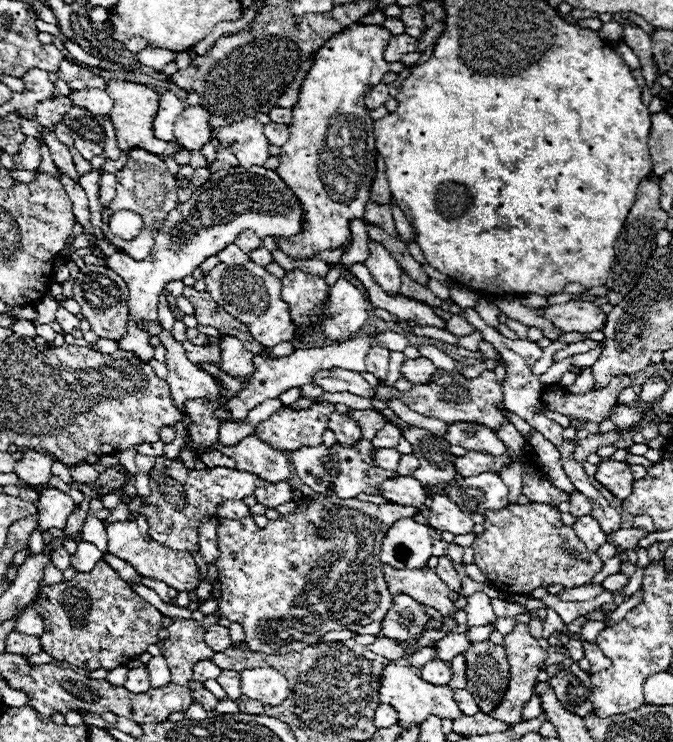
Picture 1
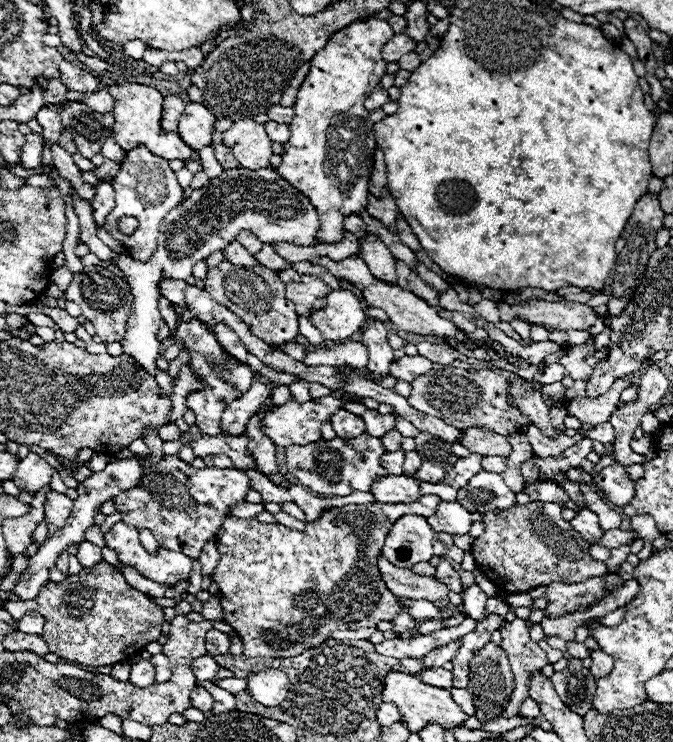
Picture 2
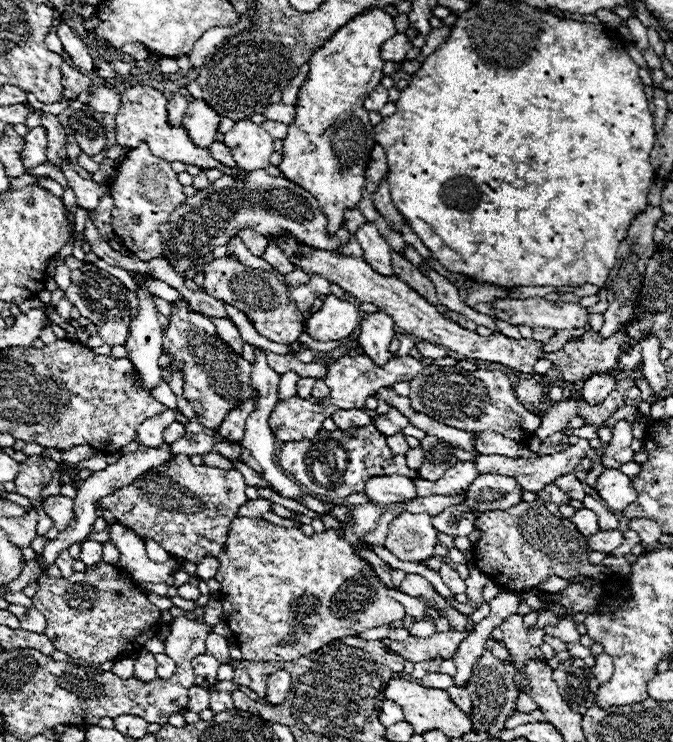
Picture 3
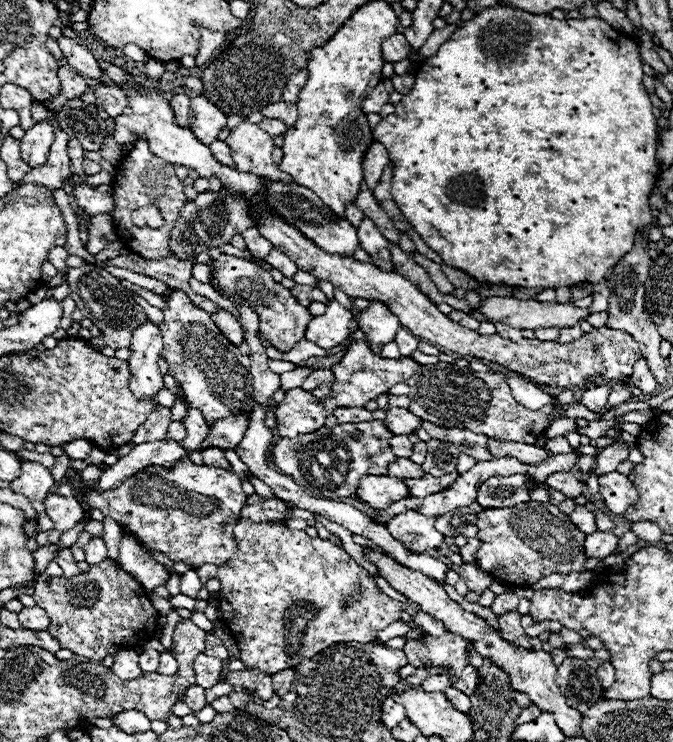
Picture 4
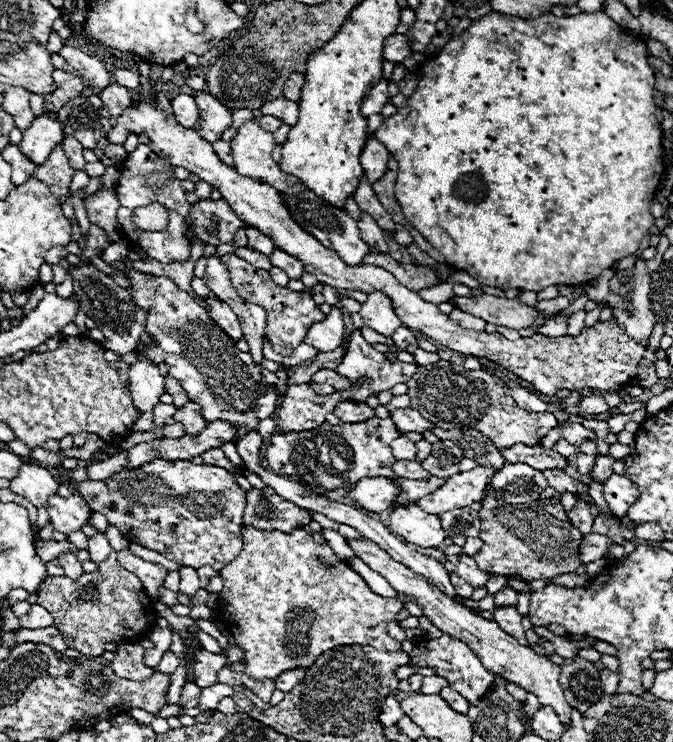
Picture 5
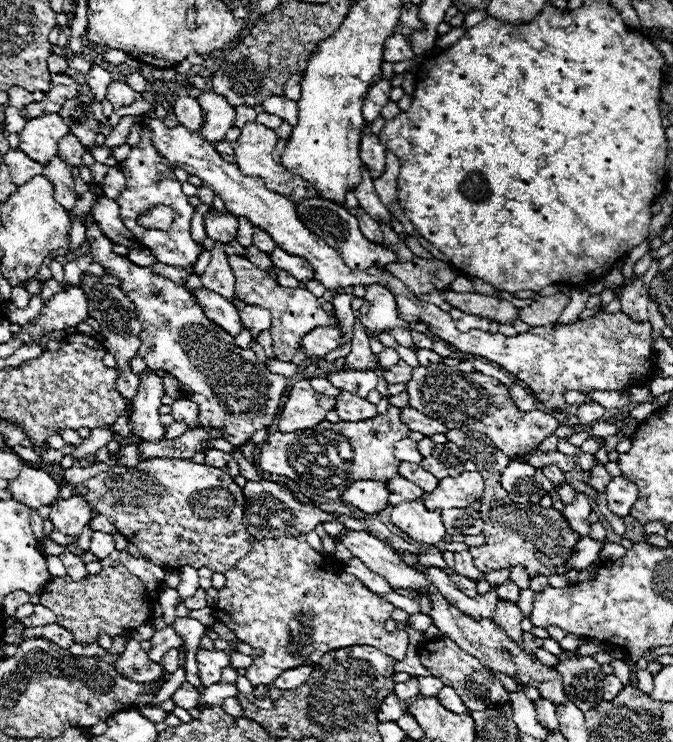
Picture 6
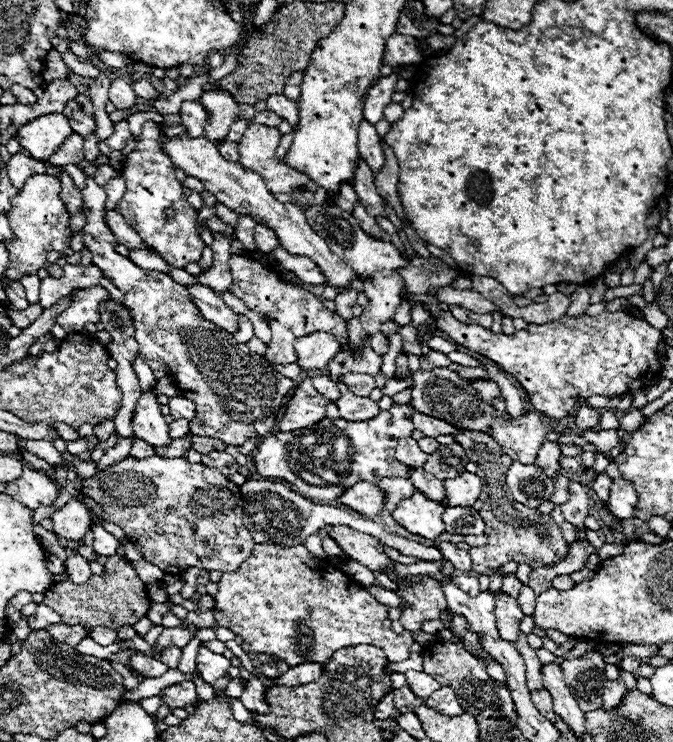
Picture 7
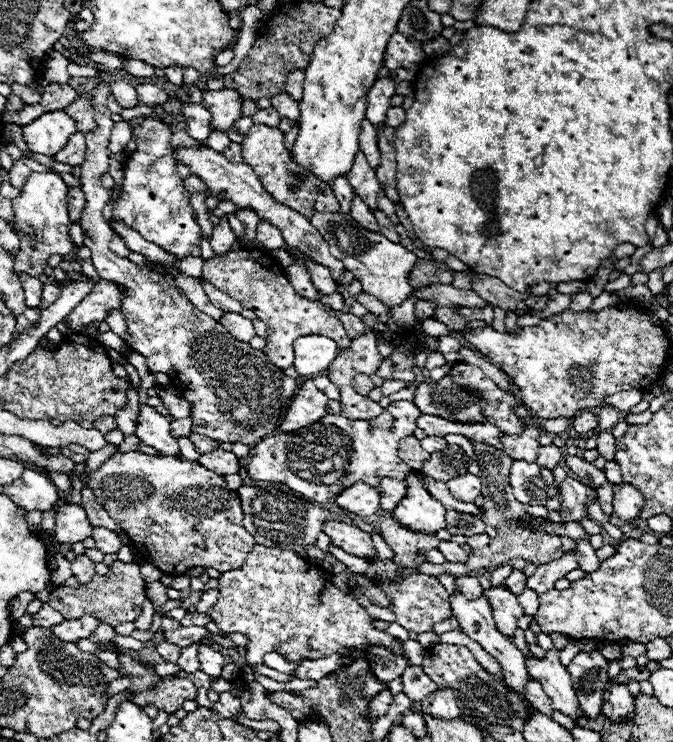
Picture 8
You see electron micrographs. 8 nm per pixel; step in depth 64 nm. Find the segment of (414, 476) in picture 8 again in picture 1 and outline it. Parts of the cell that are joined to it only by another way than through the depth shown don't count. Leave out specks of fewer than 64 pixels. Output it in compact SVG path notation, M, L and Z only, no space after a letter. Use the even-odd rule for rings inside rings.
M400 518L384 536L380 560L392 568L422 568L432 556L432 530L414 518Z

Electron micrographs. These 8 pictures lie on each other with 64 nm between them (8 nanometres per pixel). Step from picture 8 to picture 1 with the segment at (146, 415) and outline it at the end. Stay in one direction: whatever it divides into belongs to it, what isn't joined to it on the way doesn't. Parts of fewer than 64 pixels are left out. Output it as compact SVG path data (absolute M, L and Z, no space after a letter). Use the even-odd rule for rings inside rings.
M238 166L214 172L206 184L194 190L188 202L178 204L178 208L168 214L162 232L158 234L158 250L154 250L146 260L134 260L122 252L106 258L106 266L118 272L130 290L128 334L118 342L120 348L134 352L142 362L150 362L154 358L154 346L150 344L152 334L138 328L138 322L158 322L158 296L164 290L164 284L192 276L196 266L200 266L208 256L222 252L242 230L254 230L258 238L292 238L300 234L302 228L302 206L274 170L262 166Z

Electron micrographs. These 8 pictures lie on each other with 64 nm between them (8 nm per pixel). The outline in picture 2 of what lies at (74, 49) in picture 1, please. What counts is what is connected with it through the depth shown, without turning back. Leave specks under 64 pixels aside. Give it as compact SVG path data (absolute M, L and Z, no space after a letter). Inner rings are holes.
M78 54L78 60L82 62L82 64L86 64L92 72L96 72L96 74L104 74L108 68L106 68L106 62L102 62L102 60L98 60L98 58L90 58L90 56L84 56L84 54Z

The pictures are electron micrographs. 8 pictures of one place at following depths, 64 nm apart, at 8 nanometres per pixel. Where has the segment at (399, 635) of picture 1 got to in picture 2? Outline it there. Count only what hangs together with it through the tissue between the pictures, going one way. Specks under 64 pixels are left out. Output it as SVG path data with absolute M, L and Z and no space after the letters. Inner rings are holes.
M402 608L402 612L396 616L396 620L392 620L394 622L394 630L396 632L400 632L400 634L410 634L410 636L416 636L416 620L412 618L412 616L408 616L408 612ZM402 614L406 614L406 616L402 616Z

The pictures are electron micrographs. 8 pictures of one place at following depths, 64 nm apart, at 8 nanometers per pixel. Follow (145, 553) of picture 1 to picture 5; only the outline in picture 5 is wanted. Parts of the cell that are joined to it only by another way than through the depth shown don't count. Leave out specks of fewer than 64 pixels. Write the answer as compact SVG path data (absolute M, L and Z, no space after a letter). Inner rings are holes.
M120 550L118 552L118 562L122 564L122 568L126 568L128 572L134 572L140 580L142 580L142 586L146 588L146 594L156 600L156 594L158 594L158 588L162 586L168 570L162 568L160 564L154 564L154 562L146 562L142 558L136 558L130 550Z

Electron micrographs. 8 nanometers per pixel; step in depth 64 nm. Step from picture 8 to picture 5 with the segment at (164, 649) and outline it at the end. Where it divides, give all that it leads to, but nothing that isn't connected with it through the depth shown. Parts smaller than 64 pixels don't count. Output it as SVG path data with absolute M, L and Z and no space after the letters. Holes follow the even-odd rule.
M168 650L168 652L162 656L162 662L160 662L156 668L158 668L158 672L160 672L160 674L168 674L168 676L170 676L170 674L174 674L174 672L176 672L176 668L178 668L178 666L180 666L180 662L178 662L176 654Z

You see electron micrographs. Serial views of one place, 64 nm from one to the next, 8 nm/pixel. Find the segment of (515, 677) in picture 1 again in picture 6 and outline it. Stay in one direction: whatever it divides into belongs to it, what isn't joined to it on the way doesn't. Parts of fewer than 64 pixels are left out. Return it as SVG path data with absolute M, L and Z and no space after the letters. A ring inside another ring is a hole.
M498 600L496 614L494 614L494 622L514 642L520 642L522 640L522 626L520 626L522 618L524 616L522 616L520 608L514 602L510 602L510 600Z

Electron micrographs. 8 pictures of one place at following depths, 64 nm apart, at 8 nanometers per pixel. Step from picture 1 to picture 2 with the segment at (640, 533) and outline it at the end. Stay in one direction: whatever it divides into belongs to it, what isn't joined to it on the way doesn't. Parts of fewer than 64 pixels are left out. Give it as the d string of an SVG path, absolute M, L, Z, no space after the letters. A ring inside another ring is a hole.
M614 528L614 530L606 530L606 532L602 534L602 538L598 538L594 544L612 550L612 548L620 548L620 546L632 542L634 538L638 538L636 532L632 532L632 530L630 530L630 532L624 532L624 530L620 530L620 528Z

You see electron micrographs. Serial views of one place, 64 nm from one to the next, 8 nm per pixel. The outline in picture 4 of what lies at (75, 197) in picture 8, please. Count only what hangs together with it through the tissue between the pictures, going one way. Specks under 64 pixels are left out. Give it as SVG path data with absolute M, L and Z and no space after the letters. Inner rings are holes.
M50 120L54 122L54 126L58 128L58 136L54 138L54 144L50 146L50 152L48 152L48 162L40 168L32 168L22 184L42 184L50 190L60 190L64 186L66 180L70 180L72 176L72 170L70 170L70 160L68 160L68 154L66 154L66 142L68 142L68 136L66 132L62 132L62 128L58 126L56 120Z

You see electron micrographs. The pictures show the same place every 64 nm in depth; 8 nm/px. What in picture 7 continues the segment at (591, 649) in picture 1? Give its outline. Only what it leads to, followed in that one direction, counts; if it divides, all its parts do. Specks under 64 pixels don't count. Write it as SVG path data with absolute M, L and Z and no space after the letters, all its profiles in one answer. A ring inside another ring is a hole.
M606 680L606 688L604 688L604 706L602 708L618 708L620 706L620 702L622 702L622 698L626 696L626 692L628 692L628 688L626 688L626 684L622 682L622 680L614 680L614 682L610 682L610 680Z

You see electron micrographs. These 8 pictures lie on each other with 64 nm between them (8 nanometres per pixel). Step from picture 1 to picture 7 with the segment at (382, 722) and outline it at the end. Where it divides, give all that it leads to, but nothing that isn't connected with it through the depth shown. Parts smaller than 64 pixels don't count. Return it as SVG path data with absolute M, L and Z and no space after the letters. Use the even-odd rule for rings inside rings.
M388 692L386 696L382 696L382 700L376 704L376 710L374 710L374 716L376 720L386 720L386 718L398 718L400 712L394 708L394 692Z

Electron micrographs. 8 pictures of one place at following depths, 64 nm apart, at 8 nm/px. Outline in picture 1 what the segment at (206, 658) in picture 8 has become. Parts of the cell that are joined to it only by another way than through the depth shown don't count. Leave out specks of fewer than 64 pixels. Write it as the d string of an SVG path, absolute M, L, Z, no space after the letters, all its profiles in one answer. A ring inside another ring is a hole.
M200 660L198 664L194 664L194 680L198 680L198 682L218 678L220 672L222 670L212 660Z

